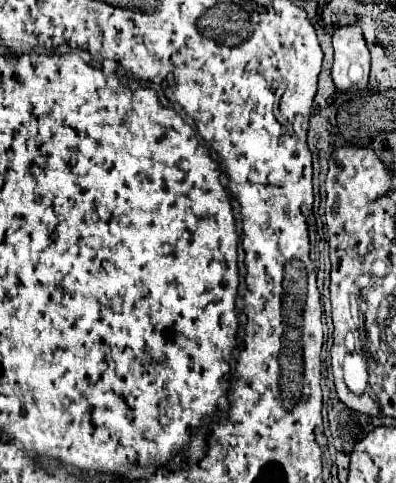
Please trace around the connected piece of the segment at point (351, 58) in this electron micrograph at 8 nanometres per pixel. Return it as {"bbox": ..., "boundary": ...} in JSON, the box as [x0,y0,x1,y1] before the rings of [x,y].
{"bbox":[332,26,370,90],"boundary":[[[338,26],[332,36],[334,66],[332,78],[338,90],[360,90],[368,84],[370,52],[360,26]]]}

